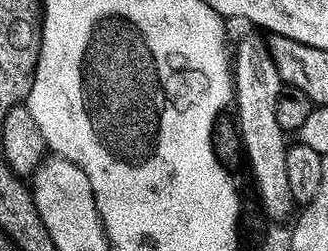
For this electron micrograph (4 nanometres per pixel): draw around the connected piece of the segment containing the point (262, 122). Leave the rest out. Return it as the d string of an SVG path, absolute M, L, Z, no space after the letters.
M247 37L239 45L239 50L233 53L233 105L239 108L239 121L237 128L239 137L243 141L243 155L245 165L251 168L255 176L255 189L259 192L257 201L262 206L263 212L268 218L283 217L293 206L293 198L289 191L289 175L285 172L285 155L287 154L288 138L283 128L277 123L277 99L285 86L279 78L277 67L273 63L268 46L263 45L255 37Z

